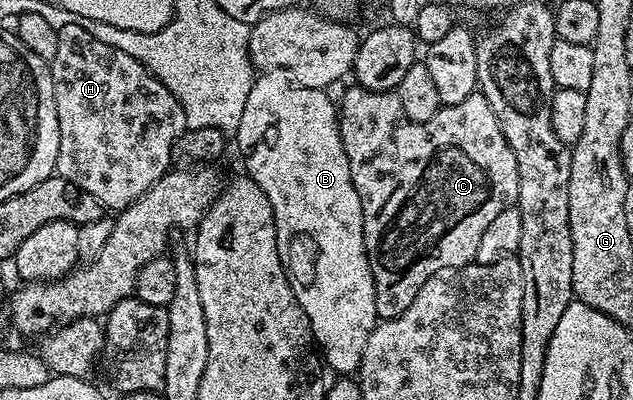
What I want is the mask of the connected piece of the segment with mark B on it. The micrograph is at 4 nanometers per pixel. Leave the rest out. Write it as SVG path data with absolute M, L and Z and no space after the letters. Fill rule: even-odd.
M268 69L259 72L254 78L252 91L248 91L248 103L244 103L244 115L240 115L240 123L236 140L238 149L242 152L242 161L246 164L245 172L268 195L268 203L272 203L274 222L276 223L276 247L282 260L282 265L289 273L290 286L300 303L304 307L304 315L308 315L310 330L314 336L314 344L320 350L321 356L335 369L338 375L354 375L358 372L358 365L362 362L364 347L368 343L368 335L374 330L380 318L376 311L374 298L374 276L370 270L370 260L364 247L364 227L362 226L362 204L360 195L356 195L356 187L352 183L352 175L348 167L348 155L344 155L344 143L340 139L338 130L338 111L335 102L330 102L329 92L325 88L313 89L302 86L294 80L286 69Z

